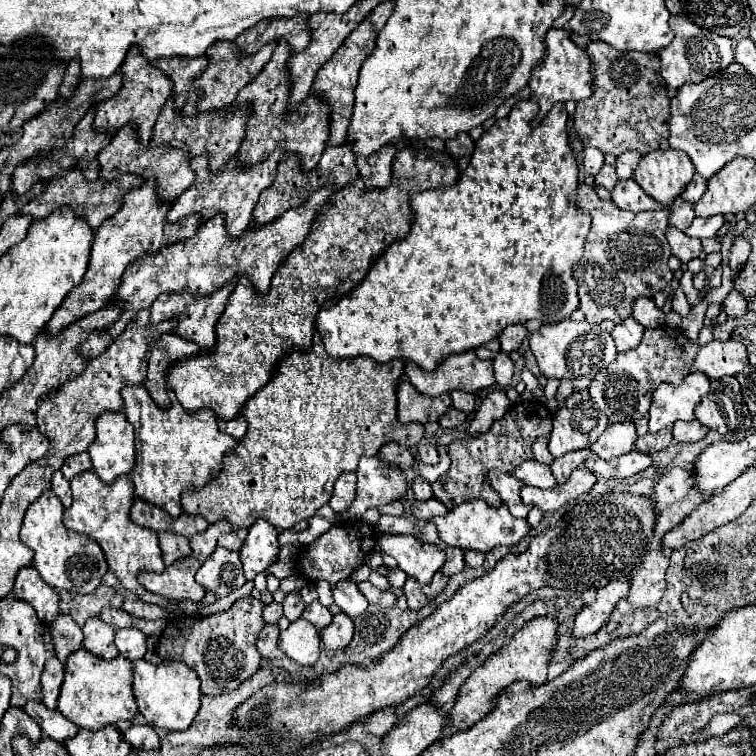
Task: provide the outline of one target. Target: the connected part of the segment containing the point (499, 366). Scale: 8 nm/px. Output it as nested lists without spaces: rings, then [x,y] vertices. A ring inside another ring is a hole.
[[[500,351],[496,357],[494,357],[494,379],[496,379],[496,385],[510,385],[512,381],[512,373],[514,373],[514,363],[512,359],[508,357],[508,353]]]

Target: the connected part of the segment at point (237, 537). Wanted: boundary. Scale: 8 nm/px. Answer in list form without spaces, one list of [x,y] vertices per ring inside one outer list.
[[[234,529],[230,533],[224,533],[218,537],[218,545],[220,547],[226,547],[226,549],[232,549],[232,551],[238,551],[240,545],[244,543],[246,539],[246,529]]]

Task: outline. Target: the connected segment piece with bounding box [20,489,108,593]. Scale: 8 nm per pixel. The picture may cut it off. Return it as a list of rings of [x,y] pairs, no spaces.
[[[50,489],[44,491],[28,507],[20,529],[20,539],[34,551],[32,563],[38,569],[40,577],[52,589],[66,589],[70,593],[92,593],[100,585],[102,575],[108,571],[104,553],[92,537],[72,533],[62,525],[62,509],[64,507],[60,499]]]

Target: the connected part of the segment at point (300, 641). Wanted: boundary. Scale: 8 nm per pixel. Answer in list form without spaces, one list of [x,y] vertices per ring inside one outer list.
[[[300,617],[280,633],[280,649],[300,665],[314,665],[320,655],[320,633]]]

